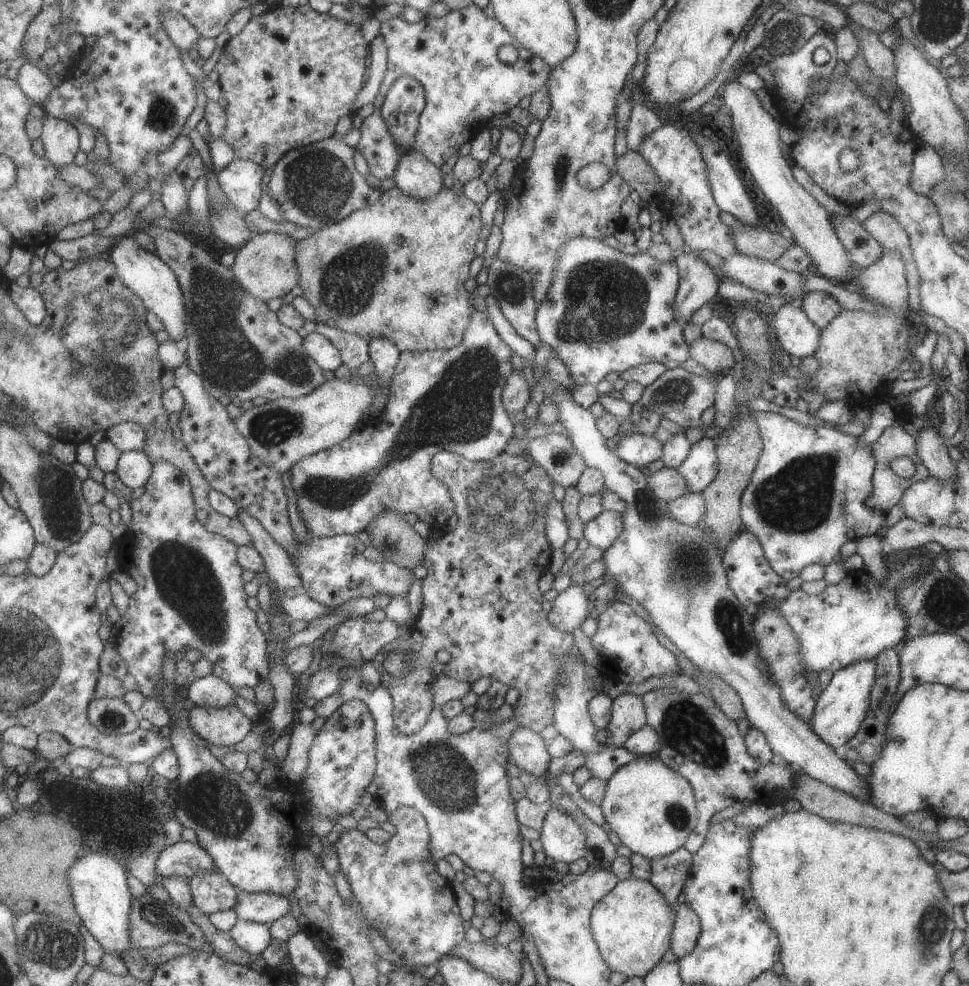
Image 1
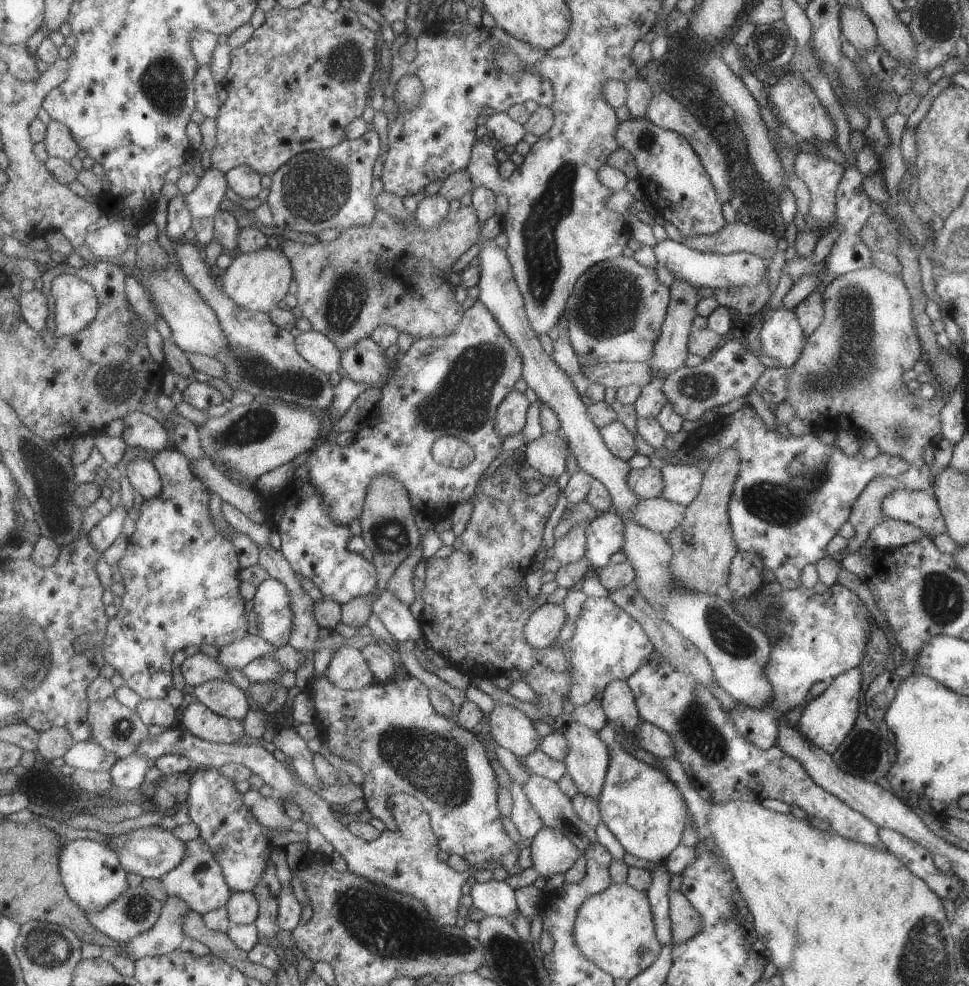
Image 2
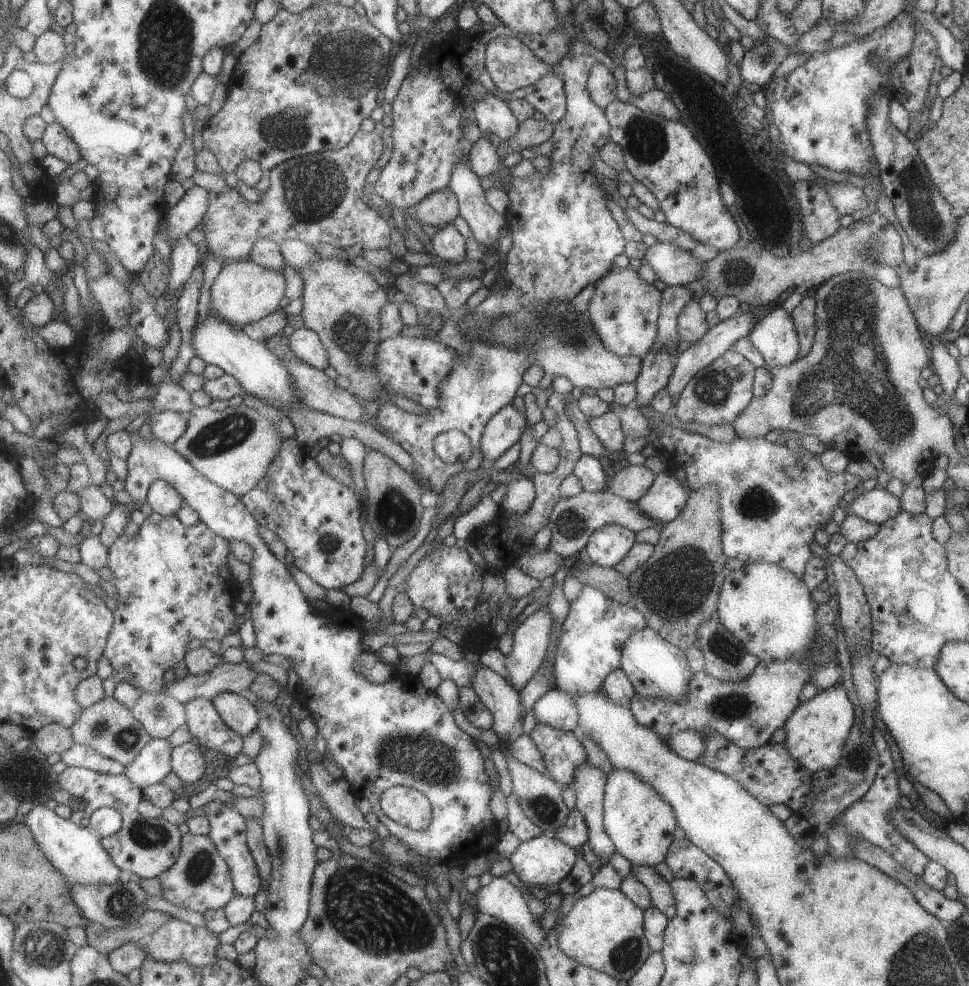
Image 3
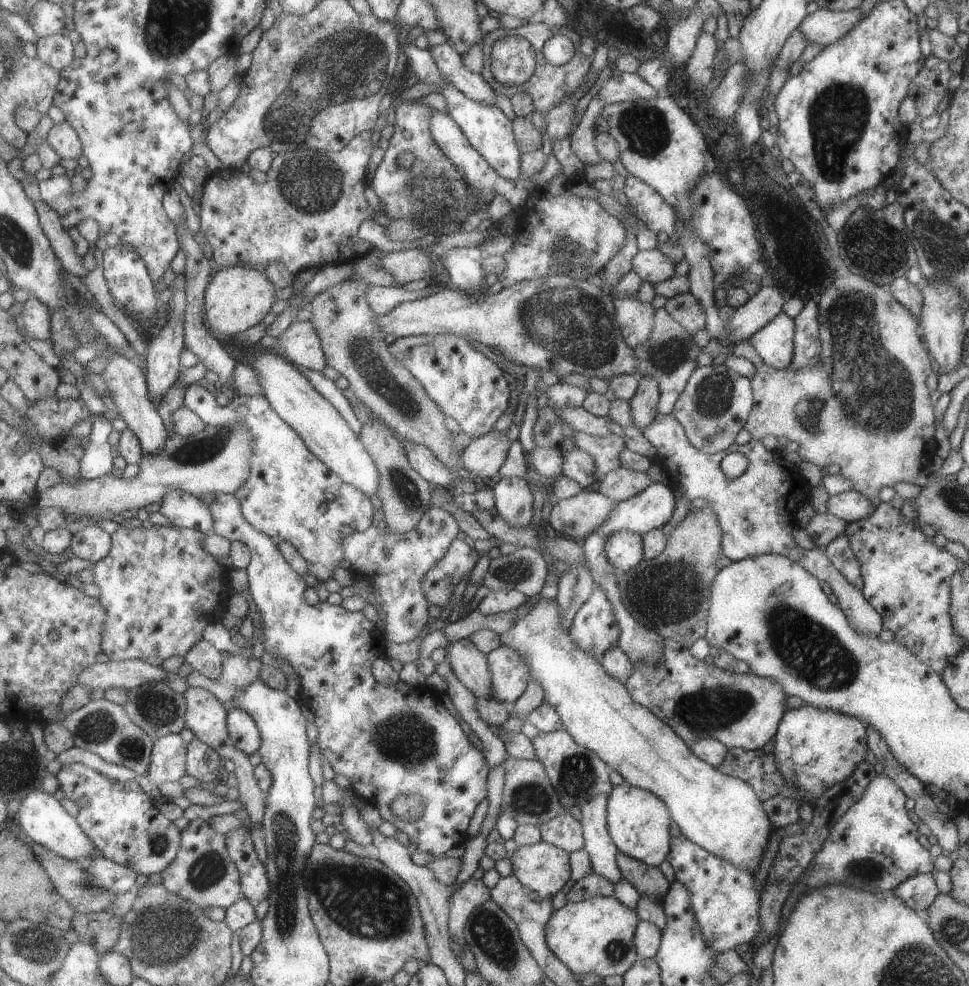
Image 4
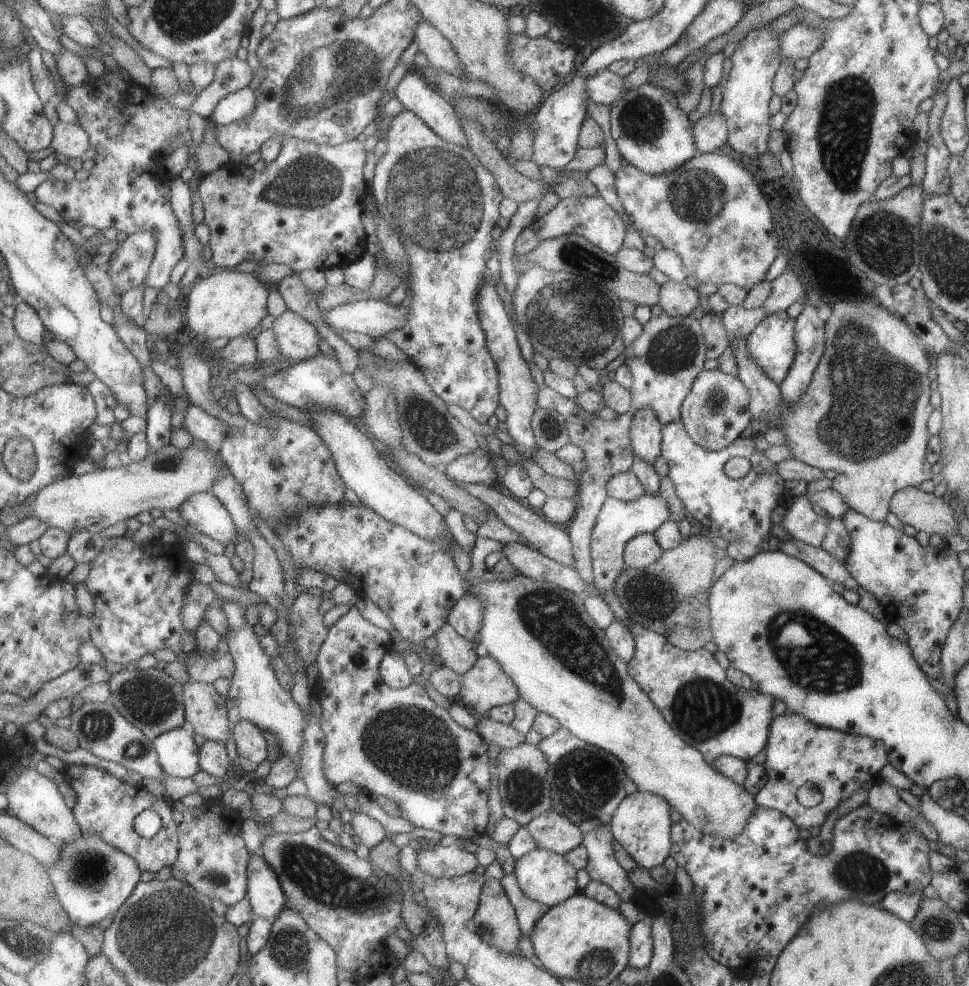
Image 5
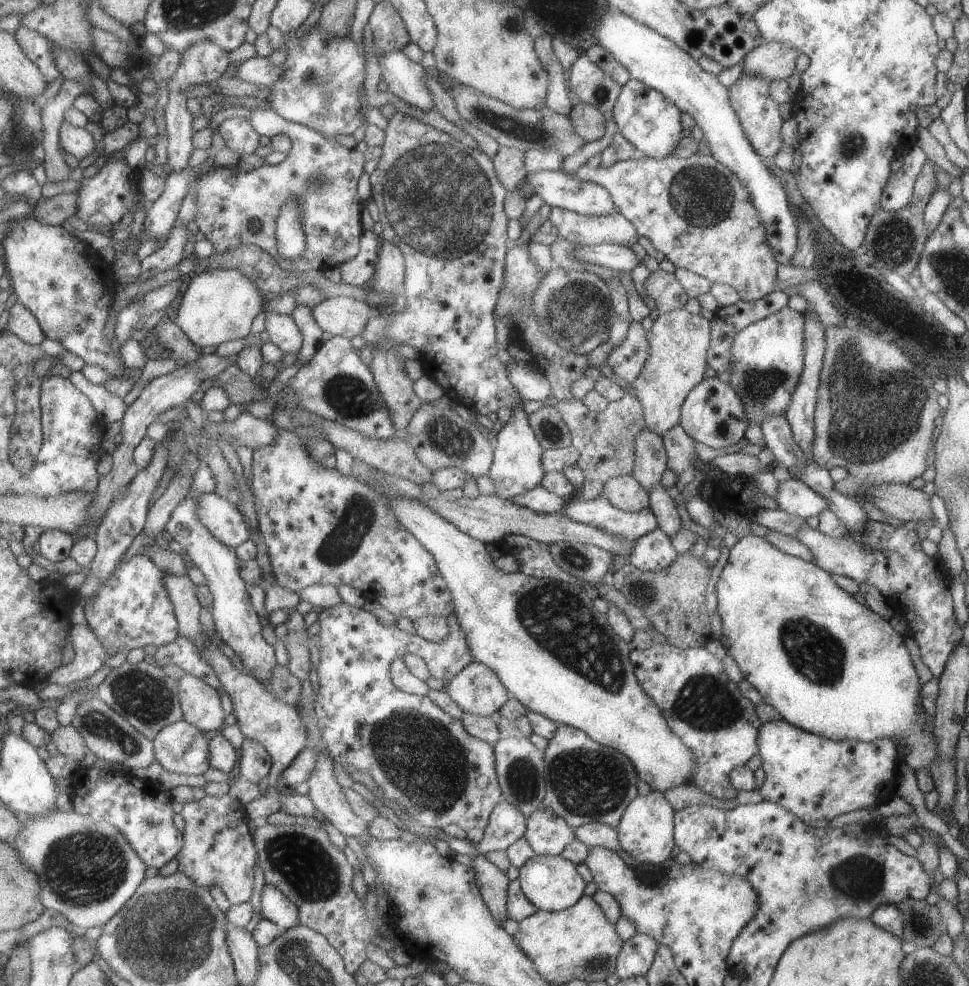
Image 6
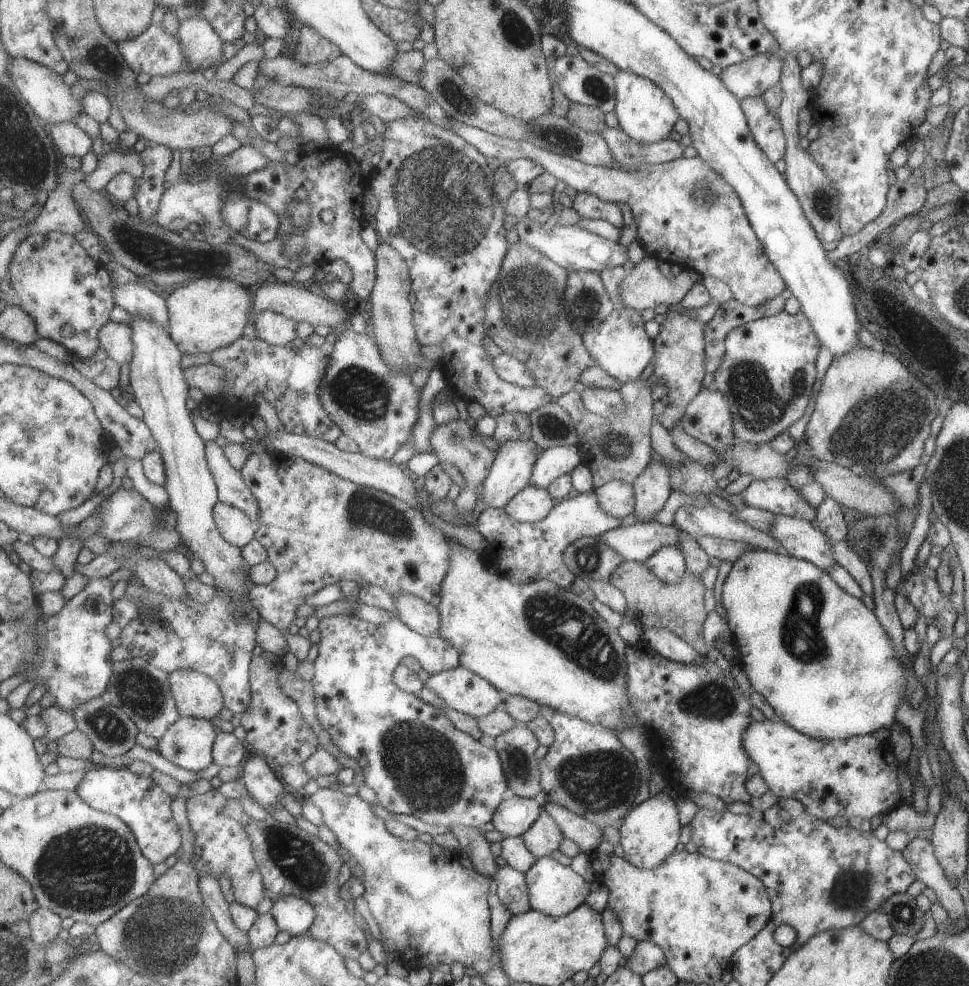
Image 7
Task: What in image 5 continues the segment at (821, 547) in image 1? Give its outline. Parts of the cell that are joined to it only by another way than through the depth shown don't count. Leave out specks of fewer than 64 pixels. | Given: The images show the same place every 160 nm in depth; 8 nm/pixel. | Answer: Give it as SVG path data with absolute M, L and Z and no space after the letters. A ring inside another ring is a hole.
M680 420L677 422L669 422L661 428L661 457L667 461L669 466L668 477L675 488L675 495L691 514L693 519L697 520L701 525L700 532L708 538L721 536L727 540L726 554L734 561L745 562L755 556L761 550L779 551L781 541L771 534L771 512L779 504L788 503L790 497L788 495L787 486L783 486L783 478L775 472L775 464L770 462L763 454L755 450L752 437L737 438L731 444L725 446L719 451L709 451L700 448L695 442L692 442L684 430ZM744 457L749 460L751 468L739 479L727 478L725 472L725 464L729 458Z

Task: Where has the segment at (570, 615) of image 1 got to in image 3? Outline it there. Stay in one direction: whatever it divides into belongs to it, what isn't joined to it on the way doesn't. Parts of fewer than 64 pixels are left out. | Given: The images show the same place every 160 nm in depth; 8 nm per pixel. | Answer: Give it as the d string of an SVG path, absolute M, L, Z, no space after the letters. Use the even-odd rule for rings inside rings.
M547 608L531 614L515 630L512 651L506 655L505 665L511 686L520 693L535 678L551 644L554 615Z

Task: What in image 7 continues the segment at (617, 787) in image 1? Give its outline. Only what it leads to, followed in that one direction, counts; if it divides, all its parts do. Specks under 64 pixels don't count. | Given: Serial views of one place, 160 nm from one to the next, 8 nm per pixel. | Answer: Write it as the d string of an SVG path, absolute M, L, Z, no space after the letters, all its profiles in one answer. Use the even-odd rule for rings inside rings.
M661 792L647 798L639 806L635 806L618 827L623 859L639 870L649 870L659 866L679 847L681 829L677 800L672 800Z

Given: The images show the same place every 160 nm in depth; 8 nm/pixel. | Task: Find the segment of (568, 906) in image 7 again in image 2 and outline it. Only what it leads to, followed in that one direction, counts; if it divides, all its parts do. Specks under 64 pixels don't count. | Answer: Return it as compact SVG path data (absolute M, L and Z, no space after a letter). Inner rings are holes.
M547 826L532 840L530 847L532 866L539 876L546 879L558 872L565 874L571 870L581 854L568 836Z

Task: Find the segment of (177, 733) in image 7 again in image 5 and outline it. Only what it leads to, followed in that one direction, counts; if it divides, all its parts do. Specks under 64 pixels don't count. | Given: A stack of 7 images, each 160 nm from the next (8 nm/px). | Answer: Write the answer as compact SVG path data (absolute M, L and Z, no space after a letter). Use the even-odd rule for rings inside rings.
M189 726L175 728L154 741L161 767L168 775L192 778L203 771L201 746L197 746L193 733Z

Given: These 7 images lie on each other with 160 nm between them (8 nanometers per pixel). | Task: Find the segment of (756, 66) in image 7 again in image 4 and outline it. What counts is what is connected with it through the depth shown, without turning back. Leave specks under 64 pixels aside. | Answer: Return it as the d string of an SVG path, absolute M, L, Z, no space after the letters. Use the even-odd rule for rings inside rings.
M819 7L813 14L803 18L799 30L807 38L807 44L825 47L845 36L855 26L855 22L859 22L865 16L864 12L857 12L855 9L829 11Z

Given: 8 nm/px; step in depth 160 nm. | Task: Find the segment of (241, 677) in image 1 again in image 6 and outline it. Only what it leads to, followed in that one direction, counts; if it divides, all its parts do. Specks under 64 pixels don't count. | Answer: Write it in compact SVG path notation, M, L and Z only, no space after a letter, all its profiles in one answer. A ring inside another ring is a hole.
M137 553L127 562L121 562L115 572L111 574L111 578L97 590L99 594L95 594L93 604L87 604L84 607L87 624L99 636L99 640L103 642L106 650L117 650L119 652L127 652L134 648L145 648L148 646L164 646L171 644L179 638L180 625L176 608L173 600L165 586L165 578L163 578L163 570L153 562L153 558L149 558L147 554Z

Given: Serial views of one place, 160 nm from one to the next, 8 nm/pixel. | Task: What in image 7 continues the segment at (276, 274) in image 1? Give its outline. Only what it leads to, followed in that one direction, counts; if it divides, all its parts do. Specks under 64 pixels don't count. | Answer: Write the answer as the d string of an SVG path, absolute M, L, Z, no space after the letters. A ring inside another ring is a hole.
M203 278L181 286L166 298L171 337L187 355L209 354L231 346L245 334L253 298L251 290L227 278Z

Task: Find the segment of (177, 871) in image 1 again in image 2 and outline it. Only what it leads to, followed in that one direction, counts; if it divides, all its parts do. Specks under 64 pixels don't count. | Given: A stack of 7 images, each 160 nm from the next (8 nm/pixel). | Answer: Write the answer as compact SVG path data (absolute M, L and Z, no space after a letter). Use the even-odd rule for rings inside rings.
M147 826L126 834L109 836L113 847L128 872L137 873L143 879L161 879L186 860L187 843L173 836L173 832L159 826Z

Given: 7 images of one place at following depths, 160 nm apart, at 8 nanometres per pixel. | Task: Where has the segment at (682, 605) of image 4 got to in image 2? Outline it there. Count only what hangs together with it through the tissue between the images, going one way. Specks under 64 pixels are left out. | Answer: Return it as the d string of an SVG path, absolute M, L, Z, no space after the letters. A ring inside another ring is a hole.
M733 448L722 450L703 470L699 492L686 506L682 521L665 538L672 548L670 569L688 589L715 593L726 584L731 559L737 554L728 519L728 502L738 476L739 455Z

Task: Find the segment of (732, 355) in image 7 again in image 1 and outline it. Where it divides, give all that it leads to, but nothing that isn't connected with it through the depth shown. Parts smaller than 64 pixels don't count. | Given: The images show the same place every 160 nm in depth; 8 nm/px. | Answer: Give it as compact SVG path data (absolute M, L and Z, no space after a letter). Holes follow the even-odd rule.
M781 305L775 310L771 323L782 350L791 356L813 355L819 346L820 329L807 318L800 306Z

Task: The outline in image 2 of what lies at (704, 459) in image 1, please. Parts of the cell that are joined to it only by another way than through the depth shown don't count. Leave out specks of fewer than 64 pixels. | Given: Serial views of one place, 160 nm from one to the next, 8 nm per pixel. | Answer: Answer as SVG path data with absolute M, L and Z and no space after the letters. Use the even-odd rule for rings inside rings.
M690 464L665 465L660 468L663 486L660 494L667 500L687 506L699 492L704 473Z

